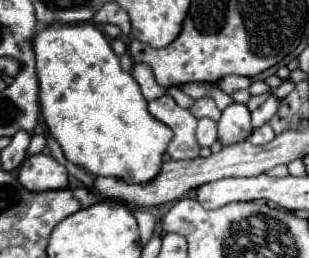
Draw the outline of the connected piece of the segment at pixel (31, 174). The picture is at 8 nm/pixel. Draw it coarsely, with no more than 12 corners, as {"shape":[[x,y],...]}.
{"shape":[[52,155],[28,157],[18,181],[28,191],[68,187]]}

